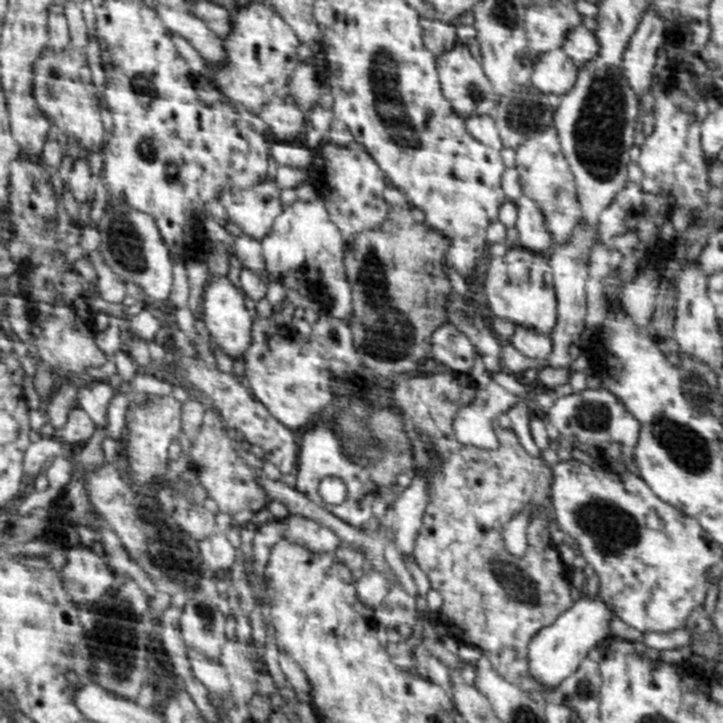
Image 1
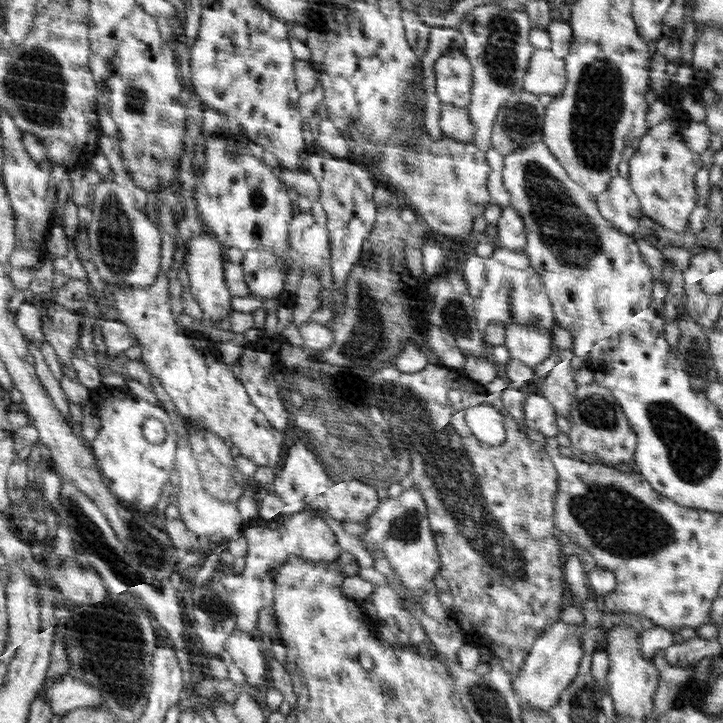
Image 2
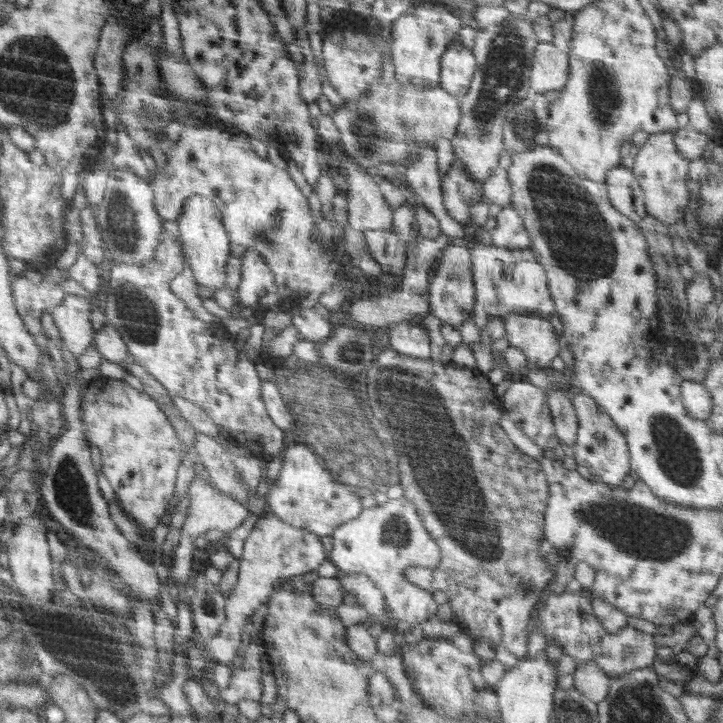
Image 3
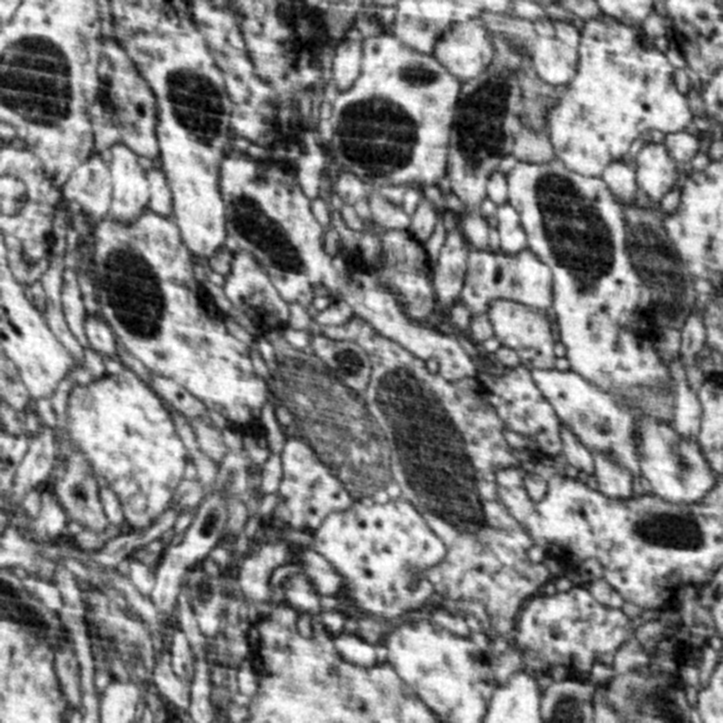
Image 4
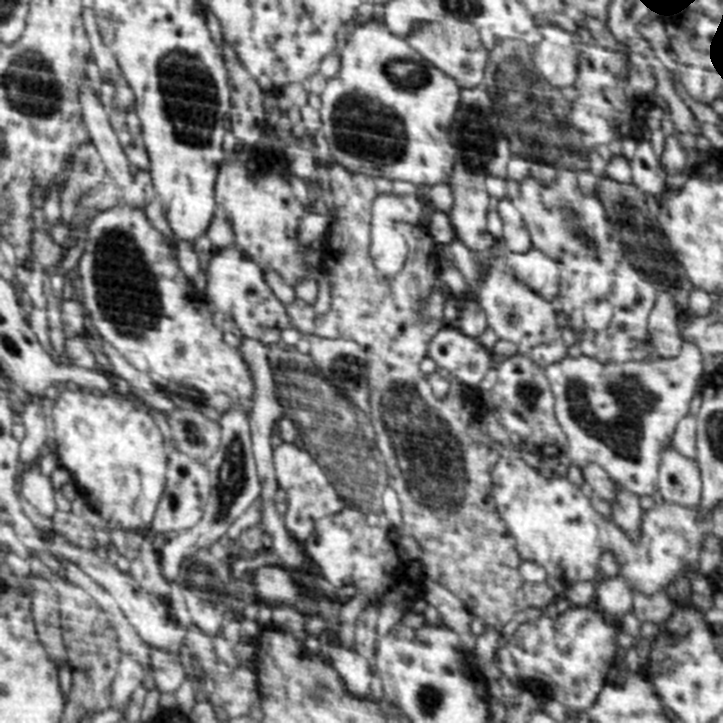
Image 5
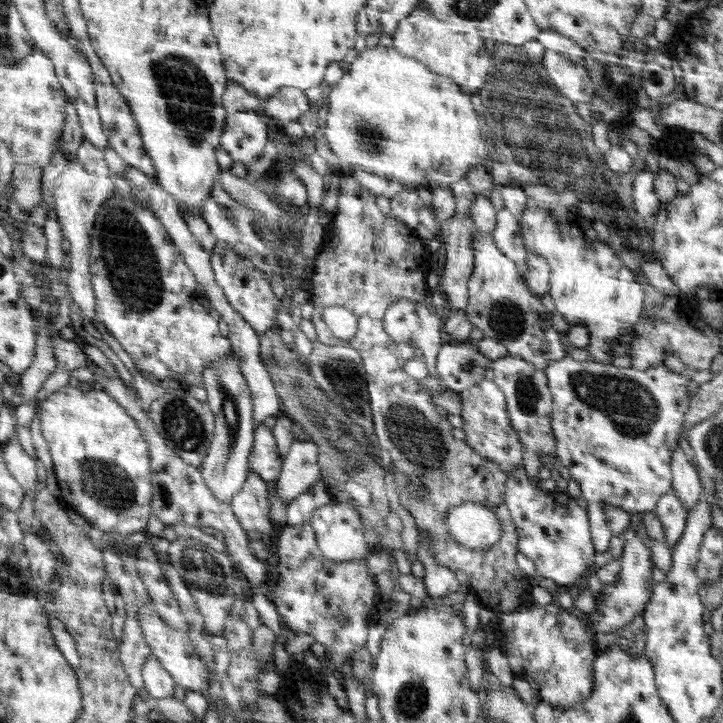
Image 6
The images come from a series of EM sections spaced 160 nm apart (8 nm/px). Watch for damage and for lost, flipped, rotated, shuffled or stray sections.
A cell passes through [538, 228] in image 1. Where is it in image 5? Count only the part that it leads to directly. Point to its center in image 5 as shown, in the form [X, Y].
[516, 235]

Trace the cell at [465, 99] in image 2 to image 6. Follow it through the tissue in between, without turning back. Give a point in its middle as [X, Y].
[460, 56]

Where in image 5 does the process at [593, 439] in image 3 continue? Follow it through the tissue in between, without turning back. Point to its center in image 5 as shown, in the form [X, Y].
[627, 512]

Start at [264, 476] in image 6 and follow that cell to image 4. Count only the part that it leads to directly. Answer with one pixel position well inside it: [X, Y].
[307, 494]

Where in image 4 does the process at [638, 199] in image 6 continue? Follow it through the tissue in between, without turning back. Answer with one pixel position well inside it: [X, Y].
[656, 172]

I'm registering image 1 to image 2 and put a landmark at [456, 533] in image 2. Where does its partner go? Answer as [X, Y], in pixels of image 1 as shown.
[449, 537]

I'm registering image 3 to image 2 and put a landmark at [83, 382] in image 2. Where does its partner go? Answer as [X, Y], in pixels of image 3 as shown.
[90, 378]

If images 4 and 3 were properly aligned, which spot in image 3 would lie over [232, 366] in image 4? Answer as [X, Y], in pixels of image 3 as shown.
[228, 370]

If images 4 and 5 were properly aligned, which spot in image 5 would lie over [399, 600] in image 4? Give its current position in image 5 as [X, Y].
[396, 610]

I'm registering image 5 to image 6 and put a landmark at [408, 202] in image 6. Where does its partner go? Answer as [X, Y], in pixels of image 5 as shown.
[408, 197]

